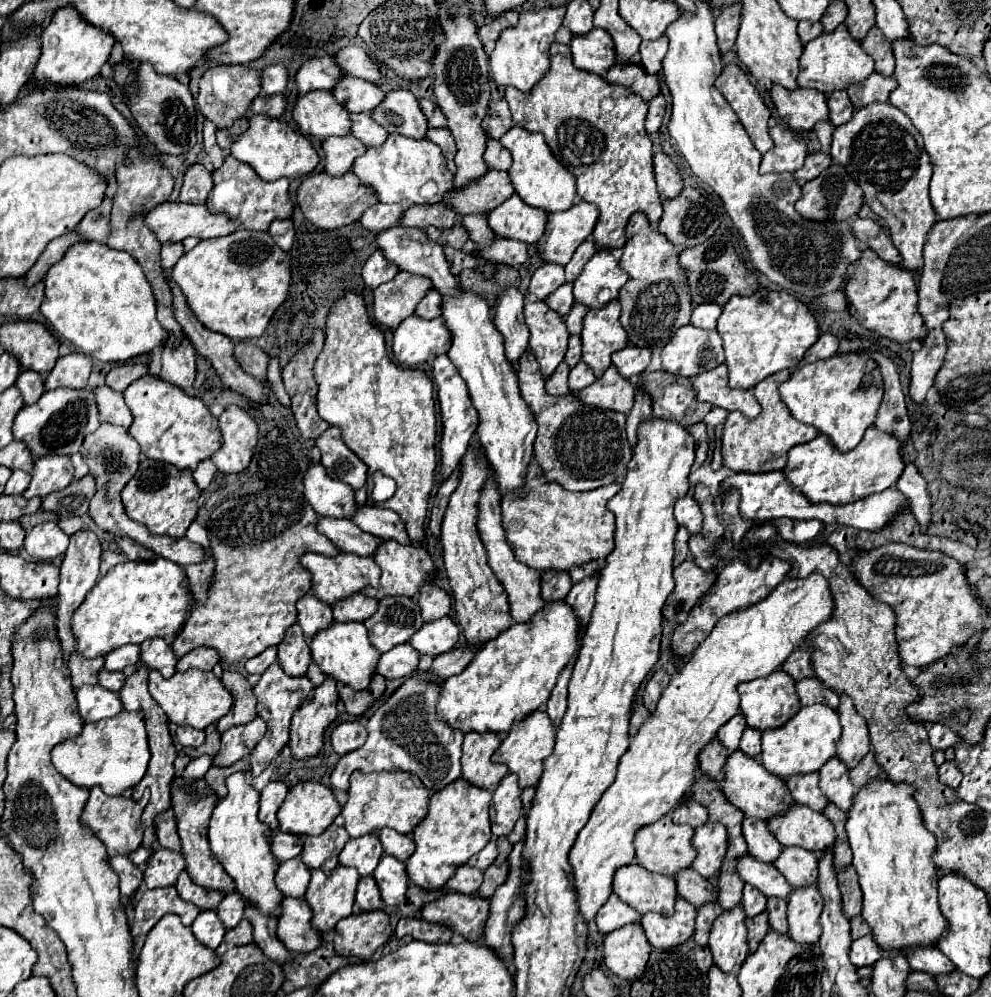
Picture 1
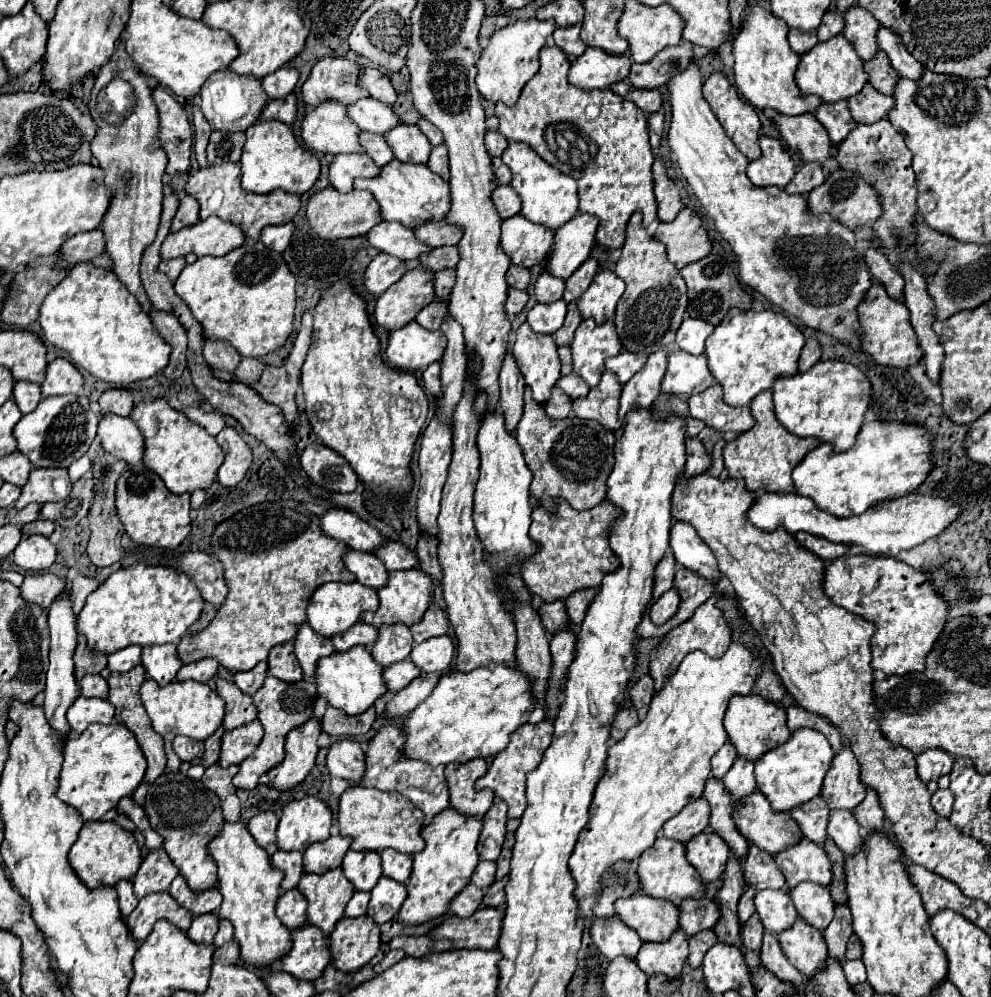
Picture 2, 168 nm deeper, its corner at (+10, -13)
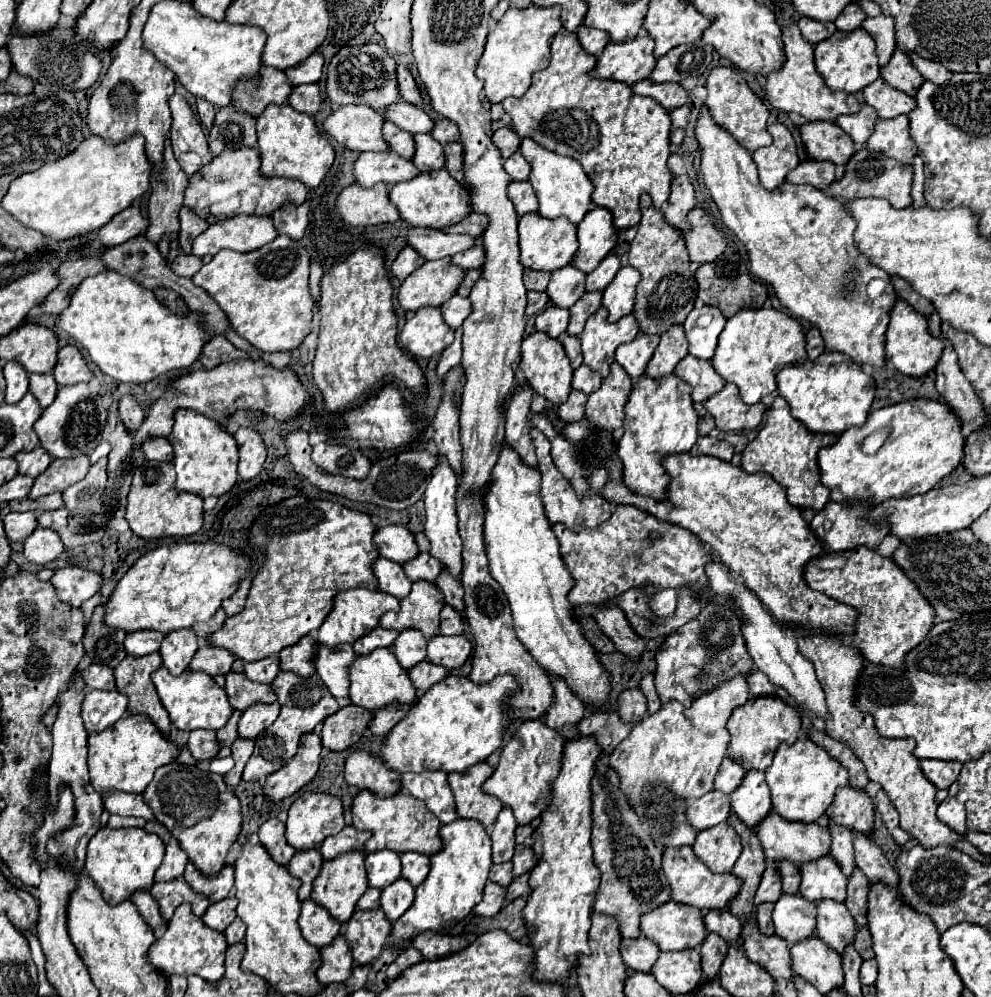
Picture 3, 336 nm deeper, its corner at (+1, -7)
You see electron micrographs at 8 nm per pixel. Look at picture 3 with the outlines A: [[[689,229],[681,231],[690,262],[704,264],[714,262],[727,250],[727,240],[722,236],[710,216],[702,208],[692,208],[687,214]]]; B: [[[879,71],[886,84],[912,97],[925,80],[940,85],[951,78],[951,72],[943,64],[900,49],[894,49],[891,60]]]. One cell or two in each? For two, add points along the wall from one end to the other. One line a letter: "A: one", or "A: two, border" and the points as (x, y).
A: one
B: two, border (908, 53), (909, 60), (924, 80)

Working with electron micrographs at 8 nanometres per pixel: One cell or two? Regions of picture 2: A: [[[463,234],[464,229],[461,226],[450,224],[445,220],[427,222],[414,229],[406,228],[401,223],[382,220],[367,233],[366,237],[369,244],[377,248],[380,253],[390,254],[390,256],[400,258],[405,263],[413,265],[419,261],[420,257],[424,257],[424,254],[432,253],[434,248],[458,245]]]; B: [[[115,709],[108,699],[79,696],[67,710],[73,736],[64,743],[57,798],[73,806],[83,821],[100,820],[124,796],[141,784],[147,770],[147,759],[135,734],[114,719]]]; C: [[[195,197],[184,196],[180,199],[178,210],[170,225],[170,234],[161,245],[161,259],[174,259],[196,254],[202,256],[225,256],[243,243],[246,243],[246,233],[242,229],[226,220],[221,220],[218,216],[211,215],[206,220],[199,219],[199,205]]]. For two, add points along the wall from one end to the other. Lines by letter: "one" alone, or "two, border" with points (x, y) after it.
A: two, border (414, 229), (415, 235), (433, 248)
B: two, border (114, 722), (106, 724), (94, 722), (80, 733), (73, 734)
C: two, border (200, 221), (185, 227), (170, 232)

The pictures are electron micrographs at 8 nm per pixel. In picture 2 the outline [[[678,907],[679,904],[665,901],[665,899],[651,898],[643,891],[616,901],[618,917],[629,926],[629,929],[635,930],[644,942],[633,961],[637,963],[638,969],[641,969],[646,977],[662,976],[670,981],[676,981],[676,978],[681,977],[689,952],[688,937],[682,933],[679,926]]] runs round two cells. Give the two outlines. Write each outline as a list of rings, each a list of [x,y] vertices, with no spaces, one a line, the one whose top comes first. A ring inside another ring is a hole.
[[[643,891],[633,894],[632,897],[620,898],[620,901],[616,901],[618,917],[625,925],[629,926],[629,929],[635,930],[643,942],[668,942],[673,933],[680,929],[680,910],[678,907],[679,904],[665,901],[665,899],[651,898]]]
[[[677,929],[668,942],[644,942],[633,959],[646,977],[662,976],[676,981],[687,963],[688,937]]]

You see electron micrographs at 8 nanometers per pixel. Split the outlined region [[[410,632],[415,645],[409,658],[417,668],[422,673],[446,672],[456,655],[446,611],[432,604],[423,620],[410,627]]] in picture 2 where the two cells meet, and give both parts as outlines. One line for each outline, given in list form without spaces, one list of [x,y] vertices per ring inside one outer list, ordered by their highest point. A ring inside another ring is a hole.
[[[432,604],[425,612],[423,620],[410,627],[410,632],[415,644],[423,643],[429,638],[450,634],[451,627],[446,611]]]
[[[451,634],[436,636],[415,644],[409,658],[422,670],[422,673],[446,672],[456,655],[456,646],[450,636]]]

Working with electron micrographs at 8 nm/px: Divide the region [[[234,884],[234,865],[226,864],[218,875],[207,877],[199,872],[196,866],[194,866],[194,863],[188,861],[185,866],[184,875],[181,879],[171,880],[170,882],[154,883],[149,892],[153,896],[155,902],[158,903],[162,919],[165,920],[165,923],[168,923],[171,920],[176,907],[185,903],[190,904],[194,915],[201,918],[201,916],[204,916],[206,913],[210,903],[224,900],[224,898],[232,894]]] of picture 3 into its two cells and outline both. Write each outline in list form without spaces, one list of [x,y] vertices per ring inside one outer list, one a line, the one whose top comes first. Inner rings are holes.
[[[188,861],[182,879],[194,892],[201,896],[207,896],[210,903],[218,902],[233,892],[235,884],[234,865],[226,864],[218,875],[207,877],[199,872],[194,863]]]
[[[182,878],[170,882],[154,883],[149,892],[155,902],[158,903],[159,911],[165,923],[171,920],[176,907],[180,904],[190,904],[192,912],[198,918],[204,916],[210,906],[208,897],[194,892]]]

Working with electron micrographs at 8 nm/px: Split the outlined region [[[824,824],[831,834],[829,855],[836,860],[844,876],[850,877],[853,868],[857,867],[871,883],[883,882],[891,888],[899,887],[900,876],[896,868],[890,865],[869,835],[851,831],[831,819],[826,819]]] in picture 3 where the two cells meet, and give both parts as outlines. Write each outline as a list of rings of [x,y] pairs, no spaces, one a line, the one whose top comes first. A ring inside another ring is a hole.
[[[826,819],[825,826],[829,827],[831,834],[831,846],[829,855],[836,860],[843,875],[850,877],[853,868],[856,867],[854,848],[853,848],[853,831],[835,824],[831,819]]]
[[[853,831],[853,848],[856,867],[864,872],[868,881],[883,882],[891,888],[899,887],[900,876],[896,868],[890,865],[869,835]]]

